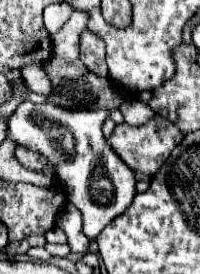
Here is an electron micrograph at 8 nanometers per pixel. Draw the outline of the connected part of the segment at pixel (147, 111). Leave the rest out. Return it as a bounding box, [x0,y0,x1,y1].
[120,99,156,125]

